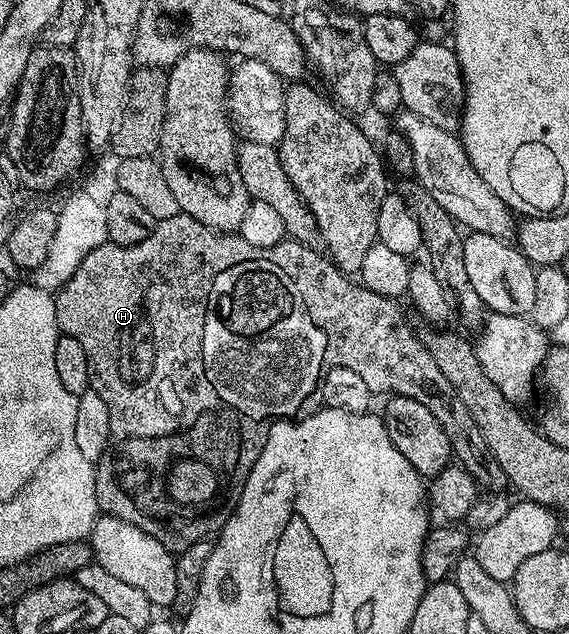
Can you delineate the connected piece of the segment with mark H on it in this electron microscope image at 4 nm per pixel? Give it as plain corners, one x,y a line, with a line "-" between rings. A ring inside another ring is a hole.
180,211
171,218
156,221
151,231
138,244
106,242
91,250
91,254
87,254
87,258
79,262
75,274
71,274
64,288
56,289
55,318
58,329
64,335
75,338
79,346
83,346
83,354
87,354
90,389
96,390
99,398
107,402
107,410
111,414
109,446
96,465
97,507
102,513
123,518
123,522
131,522
131,526
139,526
139,530
151,534
151,538
158,540
164,548
174,554
180,554
183,550
187,550
187,546
195,546
195,542
210,539
220,532
221,527
229,521
230,514
236,510
239,498
243,494
243,486
251,474
251,466
255,466
265,445
267,431
265,416
293,418
298,415
295,406
299,406
299,402
308,394
307,392
314,391
318,387
315,374
323,374
319,371
319,358
329,338
343,340
343,358
347,370
355,370
355,374
359,374
359,378
367,382
370,393
385,392
384,394
403,398
415,398
415,402
427,406
427,410
431,410
431,414
439,418
443,430
447,430
450,438
462,436
463,439
469,440
471,447
478,449
482,447
479,426
475,426
475,418
471,418
471,410
463,406
453,384
447,382
443,370
439,370
426,341
420,340
409,329
409,324
405,321
400,306
397,305
400,303
392,296
375,294
360,282
352,284
349,281
352,279
338,270
336,264
326,259
320,251
317,253
314,250
315,248
310,245
300,244
297,240
288,238
270,248
252,248
240,234
216,232
214,228
203,226
203,222
195,222
195,218
-
217,264
229,265
217,272

